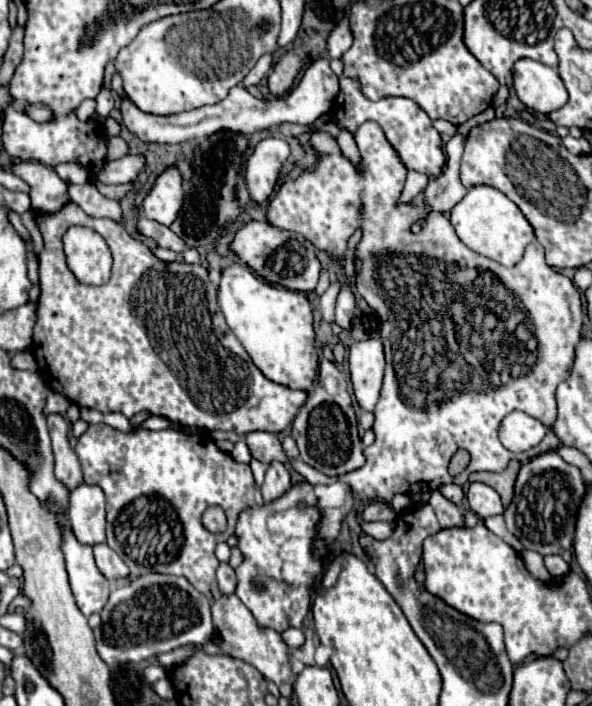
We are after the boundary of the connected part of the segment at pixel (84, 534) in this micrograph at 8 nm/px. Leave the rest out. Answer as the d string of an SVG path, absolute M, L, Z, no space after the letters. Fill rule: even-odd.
M80 484L70 492L68 518L72 530L80 542L90 546L106 542L104 524L106 524L106 498L100 486Z

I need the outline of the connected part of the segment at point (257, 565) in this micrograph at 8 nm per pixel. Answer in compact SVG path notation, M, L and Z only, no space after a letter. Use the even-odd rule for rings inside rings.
M306 480L294 484L286 494L272 502L240 512L236 536L244 562L236 568L236 596L246 604L262 628L274 628L276 632L302 628L302 620L310 612L314 580L322 572L322 558L314 558L314 538L318 534L320 518L318 500ZM252 580L262 582L266 588L262 592L254 590Z

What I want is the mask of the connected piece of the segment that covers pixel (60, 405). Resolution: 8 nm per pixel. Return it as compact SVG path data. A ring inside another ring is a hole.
M49 390L44 412L46 412L46 414L50 414L50 412L66 412L70 404L72 404L72 402L68 402L68 399L63 394Z

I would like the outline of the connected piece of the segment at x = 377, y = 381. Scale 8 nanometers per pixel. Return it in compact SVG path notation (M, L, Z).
M370 338L352 344L348 364L350 364L354 396L362 410L372 412L380 396L382 374L386 365L382 342L378 338Z

